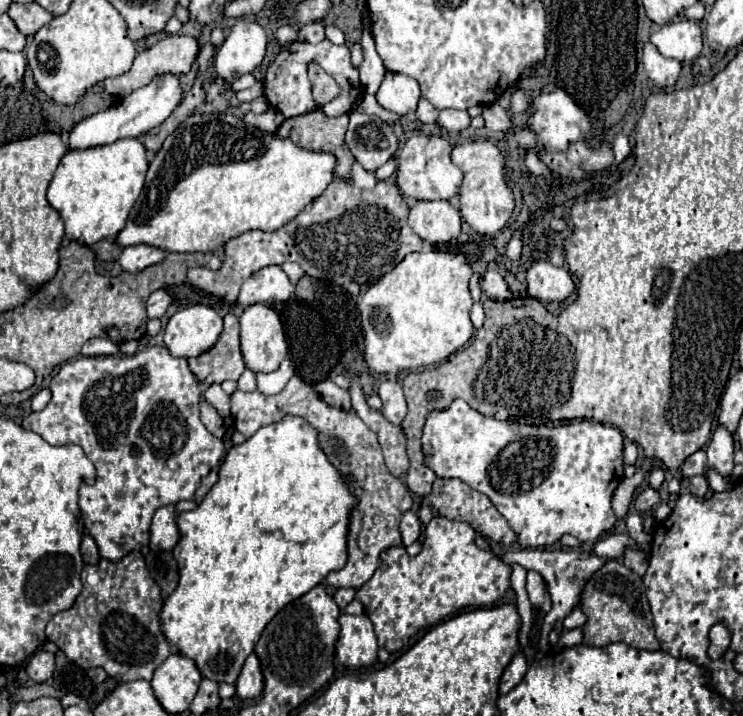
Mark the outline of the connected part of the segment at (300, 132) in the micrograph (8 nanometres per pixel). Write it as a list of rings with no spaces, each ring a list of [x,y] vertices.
[[[322,110],[290,118],[288,122],[290,134],[288,138],[306,148],[306,150],[324,150],[332,152],[338,158],[338,168],[336,176],[340,178],[350,178],[350,168],[354,162],[352,152],[348,152],[348,146],[344,142],[346,136],[346,126],[348,126],[348,116],[338,116],[338,118],[328,118],[322,114]]]

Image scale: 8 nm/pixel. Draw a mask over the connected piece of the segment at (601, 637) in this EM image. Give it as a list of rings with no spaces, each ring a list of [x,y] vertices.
[[[608,560],[588,580],[580,594],[580,608],[588,616],[582,628],[584,646],[608,646],[610,642],[624,642],[638,650],[660,650],[642,578],[628,570],[622,562]]]

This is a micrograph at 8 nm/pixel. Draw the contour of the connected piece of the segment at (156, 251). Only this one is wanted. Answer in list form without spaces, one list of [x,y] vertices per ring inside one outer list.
[[[128,246],[124,248],[122,256],[120,256],[120,266],[126,272],[142,272],[144,268],[152,266],[152,264],[160,264],[164,260],[166,252],[154,246]]]

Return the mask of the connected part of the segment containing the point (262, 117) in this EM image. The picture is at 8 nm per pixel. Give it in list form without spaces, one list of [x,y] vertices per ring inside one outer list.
[[[266,110],[264,114],[254,114],[254,112],[248,112],[246,114],[246,124],[252,124],[264,132],[274,132],[280,128],[280,124],[286,120],[282,112],[276,112],[276,110]]]

